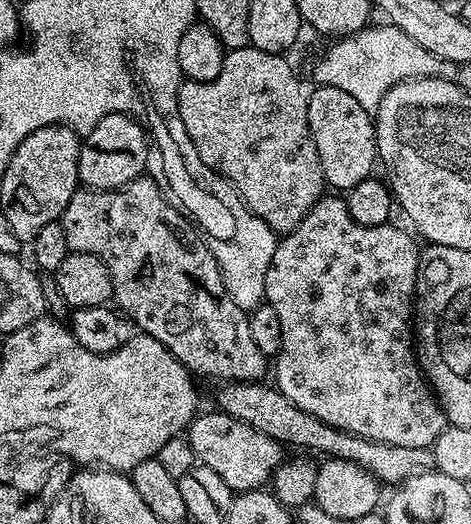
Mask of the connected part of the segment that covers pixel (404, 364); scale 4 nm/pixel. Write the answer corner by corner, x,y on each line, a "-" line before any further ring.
327,193
322,199
317,200
313,209
309,209
307,216
294,230
286,232
276,242
273,261
269,261
269,269
265,273
263,294
266,303
273,305
277,318
281,320
281,349
273,359
273,375
275,371
273,383
282,395
289,397
289,401
297,405
297,409
313,413
313,417
317,417
325,425
333,425
354,435
378,443
387,443
391,447
431,447
448,426
448,422
447,416
439,407
438,399
435,398
435,392
431,390
423,372
419,369
417,351
413,346
413,300
421,247
420,244
415,244
416,236
410,230
402,231
399,227
391,226
390,222
386,222
376,227
366,227
353,221
353,217
349,217
346,198
335,193

